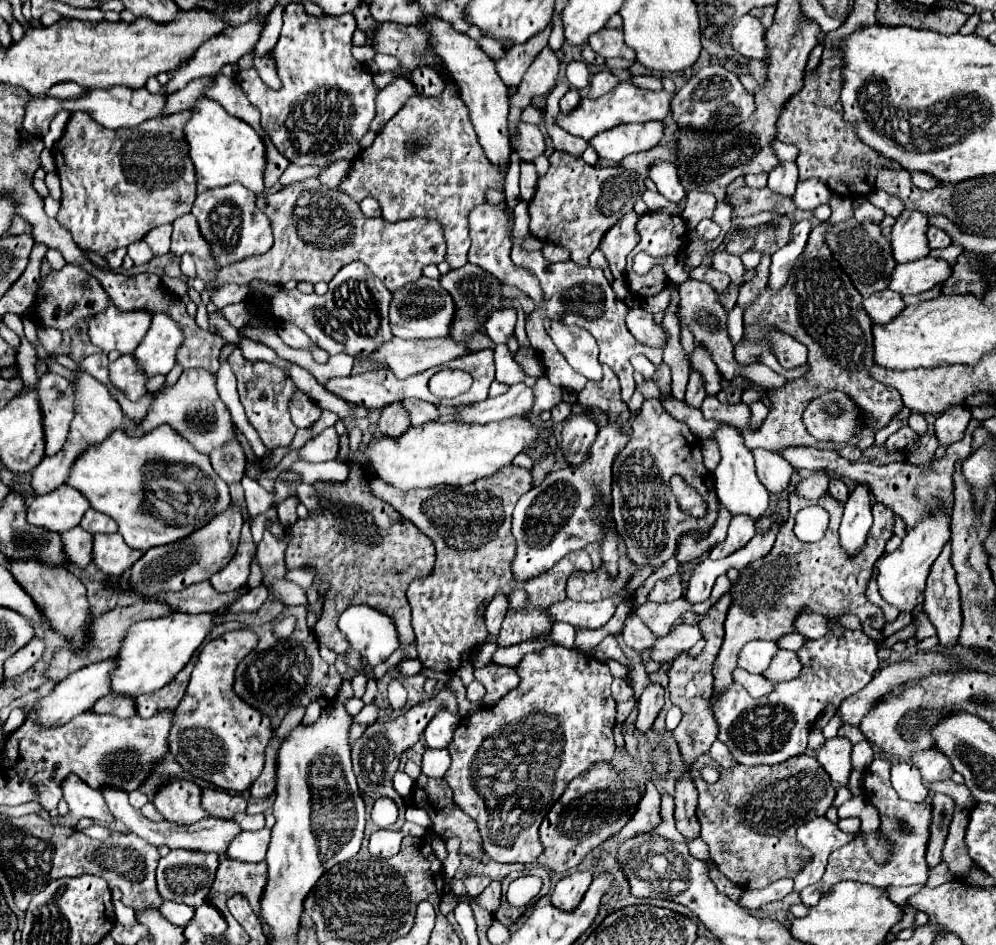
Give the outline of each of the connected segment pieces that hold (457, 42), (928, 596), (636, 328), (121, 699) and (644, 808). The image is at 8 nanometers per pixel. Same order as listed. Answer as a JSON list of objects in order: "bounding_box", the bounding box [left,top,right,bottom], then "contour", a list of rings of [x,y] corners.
[{"bounding_box":[421,16,511,166],"contour":[[[437,16],[425,18],[425,22],[421,26],[427,30],[429,42],[431,42],[435,54],[443,60],[447,72],[459,84],[461,98],[463,98],[465,106],[469,108],[471,122],[477,130],[479,142],[481,142],[487,158],[493,164],[501,164],[501,166],[507,164],[509,156],[511,156],[511,144],[509,144],[509,134],[507,134],[509,98],[507,98],[507,86],[495,72],[495,62],[479,48],[479,44],[473,38],[469,38],[463,32],[457,32],[449,22],[445,22]]]},{"bounding_box":[925,542,963,646],"contour":[[[951,542],[933,562],[925,586],[925,614],[937,628],[939,644],[953,646],[959,638],[963,614],[959,600],[959,586],[951,564]]]},{"bounding_box":[627,308,669,348],"contour":[[[631,308],[627,314],[627,328],[629,332],[649,348],[665,348],[669,342],[669,334],[663,324],[653,320],[653,314],[643,308]]]},{"bounding_box":[91,692,137,718],"contour":[[[109,692],[107,696],[99,698],[91,710],[99,712],[99,714],[113,714],[113,716],[119,716],[119,718],[131,718],[131,716],[137,714],[135,698],[115,694],[115,692]]]},{"bounding_box":[617,779,661,842],"contour":[[[649,779],[646,783],[645,796],[639,802],[637,812],[633,814],[633,818],[627,822],[627,826],[617,836],[620,842],[626,841],[627,838],[631,838],[637,832],[649,832],[649,830],[653,830],[661,822],[659,800],[661,800],[661,794],[657,792],[653,780]]]}]

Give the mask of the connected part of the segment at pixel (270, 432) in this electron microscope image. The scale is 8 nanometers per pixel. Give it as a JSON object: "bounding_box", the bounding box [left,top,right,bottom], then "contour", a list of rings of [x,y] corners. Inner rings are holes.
{"bounding_box":[227,350,299,450],"contour":[[[235,350],[229,356],[227,362],[233,368],[233,374],[237,376],[239,398],[241,398],[241,404],[243,404],[243,408],[247,412],[247,420],[259,432],[263,444],[269,450],[289,448],[293,438],[295,438],[295,430],[297,430],[295,424],[291,422],[289,404],[291,404],[295,392],[299,390],[295,386],[295,382],[291,380],[291,376],[283,368],[279,368],[279,366],[275,366],[271,362],[251,362],[251,360],[247,360],[241,350]]]}

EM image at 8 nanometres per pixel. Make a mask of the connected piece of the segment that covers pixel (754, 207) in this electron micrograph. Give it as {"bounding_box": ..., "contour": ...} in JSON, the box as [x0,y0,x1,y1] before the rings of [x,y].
{"bounding_box":[727,186,797,216],"contour":[[[747,186],[735,190],[733,194],[727,194],[727,202],[735,208],[737,216],[753,216],[763,210],[775,210],[779,214],[793,214],[797,210],[791,196],[783,196],[773,192],[771,188],[763,190],[751,190]]]}

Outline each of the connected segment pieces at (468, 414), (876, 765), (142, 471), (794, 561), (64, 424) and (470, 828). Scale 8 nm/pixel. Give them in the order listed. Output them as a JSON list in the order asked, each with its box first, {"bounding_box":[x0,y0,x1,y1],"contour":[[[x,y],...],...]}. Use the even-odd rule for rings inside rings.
[{"bounding_box":[455,383,533,424],"contour":[[[524,383],[513,384],[507,394],[497,398],[487,398],[483,402],[469,404],[467,408],[455,412],[455,422],[461,424],[487,424],[503,420],[507,416],[525,416],[533,404],[533,392]]]},{"bounding_box":[801,758,931,906],"contour":[[[879,758],[873,760],[873,764],[867,768],[865,778],[863,778],[863,788],[865,788],[865,796],[869,798],[869,802],[879,810],[879,818],[881,818],[879,838],[891,846],[891,858],[883,864],[877,864],[873,860],[873,856],[869,854],[865,834],[863,832],[855,834],[855,838],[851,842],[847,842],[839,850],[831,852],[823,878],[819,882],[807,886],[805,890],[801,890],[801,902],[805,906],[815,906],[819,902],[819,898],[841,880],[859,880],[859,882],[867,882],[867,884],[875,884],[875,886],[913,886],[913,884],[927,882],[929,866],[925,860],[925,852],[927,852],[927,842],[931,836],[929,834],[931,806],[927,806],[925,802],[915,804],[915,802],[901,800],[889,780],[889,762],[879,760]]]},{"bounding_box":[65,426,209,552],"contour":[[[167,426],[155,428],[155,432],[149,432],[139,440],[129,438],[123,432],[113,432],[105,442],[87,448],[79,456],[65,484],[79,488],[79,492],[83,492],[89,498],[91,508],[111,516],[119,524],[119,534],[131,548],[145,552],[155,546],[183,540],[185,536],[197,530],[197,528],[167,528],[167,524],[161,518],[153,516],[151,512],[147,512],[147,508],[143,508],[147,500],[143,488],[147,472],[151,472],[155,466],[167,466],[167,462],[183,462],[187,466],[199,466],[199,462],[209,462],[209,456],[195,452],[191,444],[185,444],[181,436]]]},{"bounding_box":[709,490,895,706],"contour":[[[797,490],[791,492],[791,518],[783,526],[783,532],[777,536],[773,550],[763,556],[761,560],[745,566],[739,570],[737,582],[731,584],[731,596],[733,604],[729,608],[727,620],[725,620],[725,642],[721,646],[721,652],[713,664],[713,694],[709,698],[709,704],[715,706],[719,694],[723,694],[731,682],[733,682],[733,670],[737,668],[737,654],[739,648],[743,648],[747,642],[753,640],[779,640],[785,634],[795,632],[795,620],[801,614],[803,608],[809,608],[815,614],[827,616],[827,618],[839,618],[843,614],[855,614],[861,624],[869,624],[877,630],[885,626],[885,616],[883,610],[875,604],[871,604],[865,596],[869,578],[873,576],[873,568],[876,561],[885,555],[885,544],[893,536],[891,528],[891,516],[895,524],[895,512],[881,504],[875,502],[872,507],[873,526],[871,526],[871,536],[867,538],[865,548],[861,556],[849,558],[841,544],[839,544],[839,524],[843,516],[843,502],[833,498],[829,492],[825,492],[819,500],[807,500],[803,498]],[[819,504],[823,506],[829,516],[829,528],[825,536],[819,542],[813,544],[801,544],[801,540],[793,534],[793,524],[795,524],[795,514],[805,508]]]},{"bounding_box":[37,372,75,456],"contour":[[[47,372],[39,378],[37,392],[47,432],[45,456],[55,456],[63,448],[69,424],[75,418],[75,390],[71,380]]]},{"bounding_box":[413,774,485,860],"contour":[[[419,774],[419,778],[415,780],[415,788],[413,788],[413,804],[417,808],[423,808],[429,812],[429,818],[431,818],[431,826],[429,830],[439,836],[441,840],[449,840],[451,836],[457,836],[461,840],[461,846],[459,846],[459,854],[465,854],[465,856],[471,856],[473,860],[481,860],[485,856],[485,850],[483,850],[483,840],[479,836],[479,828],[477,828],[477,822],[467,816],[455,802],[453,802],[453,796],[451,796],[451,788],[447,784],[445,778],[427,778],[425,774]]]}]

